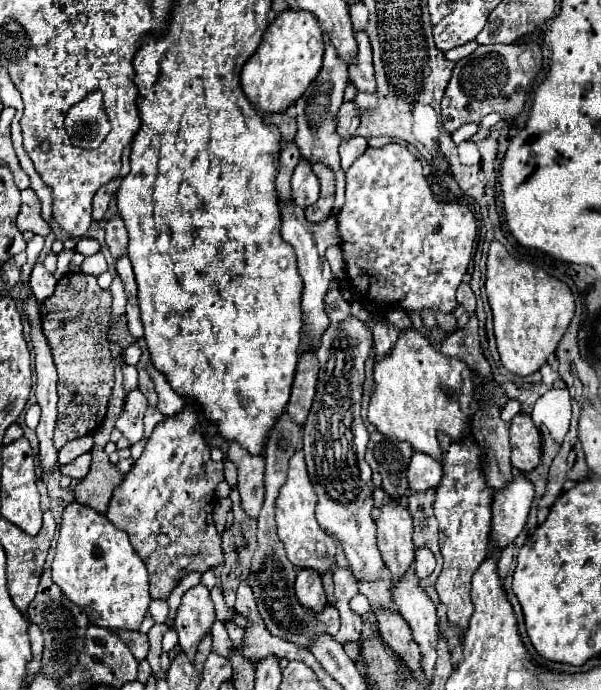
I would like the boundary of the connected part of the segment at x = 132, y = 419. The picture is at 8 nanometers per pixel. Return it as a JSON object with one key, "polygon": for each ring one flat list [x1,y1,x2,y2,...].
{"polygon":[[133,389,127,393,123,411,115,423,115,429,121,431,123,437,127,437,131,443,137,443,143,439,143,413,147,407,147,399,139,389]]}

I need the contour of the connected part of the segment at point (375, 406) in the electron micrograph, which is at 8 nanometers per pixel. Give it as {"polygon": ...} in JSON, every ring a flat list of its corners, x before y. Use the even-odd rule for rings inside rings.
{"polygon":[[401,331,389,357,375,363,373,379,375,393,371,395,367,419,385,437,405,441,413,451,431,455,439,463,443,457,437,433,445,433,455,441,467,439,475,395,471,369,459,359,441,355,419,331]]}

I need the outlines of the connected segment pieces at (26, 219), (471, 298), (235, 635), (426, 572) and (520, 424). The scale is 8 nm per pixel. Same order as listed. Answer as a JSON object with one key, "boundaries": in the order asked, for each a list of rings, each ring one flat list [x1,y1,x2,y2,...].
{"boundaries":[[[23,189,21,197,23,197,23,203,21,203,21,211,17,215,19,231,33,231,35,235,47,237,51,233,51,227,41,217,41,201,39,201,39,197,35,195,33,189]],[[461,283,459,289,457,289,457,301,471,313,475,311,475,295,471,291,471,287,467,283]],[[225,623,225,629,227,629,227,633,229,633,229,639,233,641,233,645,235,647,241,647,243,645,243,639,245,639,245,629,243,627,237,627,235,623]],[[417,549,415,551,415,573,423,579,429,577,435,569,435,555,429,549]],[[517,413,511,423,511,463,515,469,527,473,539,465,543,435,535,427,533,419,525,413]]]}

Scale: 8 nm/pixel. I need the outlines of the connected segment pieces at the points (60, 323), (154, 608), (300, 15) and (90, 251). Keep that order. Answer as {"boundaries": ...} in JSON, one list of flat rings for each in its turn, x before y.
{"boundaries":[[[67,273,59,279,55,293,41,303,41,325,59,373,59,415,55,447,93,433,103,423,113,387,113,363,107,341,111,319,111,291,103,291,93,275]],[[153,599,149,603,149,613,155,619,155,623,165,623,169,617,169,603,167,599]],[[287,9,267,27,257,51,241,69,241,87,247,99,261,111,285,111,317,77,323,61,323,35,313,13]],[[81,237,79,241,77,241,77,247,75,247,75,251,77,253,81,253,81,255,95,255,97,251,99,251,99,243,95,241,95,239,89,239,89,237]]]}

